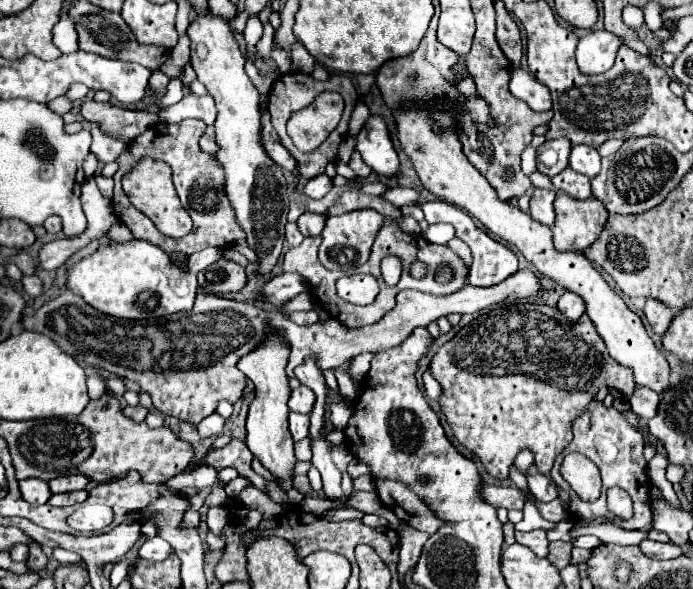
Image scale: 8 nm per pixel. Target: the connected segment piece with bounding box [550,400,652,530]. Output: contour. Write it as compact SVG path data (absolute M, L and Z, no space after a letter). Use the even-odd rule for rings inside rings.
M592 400L586 408L584 414L580 414L574 424L572 424L572 432L574 432L574 440L570 442L570 446L560 453L556 458L553 467L550 471L550 477L560 488L572 494L572 508L574 514L582 520L590 520L594 516L606 516L606 490L610 486L620 486L624 488L632 500L634 500L634 516L630 520L618 520L622 528L626 530L648 530L652 524L652 512L650 512L650 488L648 488L648 476L646 476L646 460L644 460L644 438L642 434L616 410L616 408L606 408L604 402ZM568 452L580 452L586 454L600 470L602 470L602 496L588 504L588 502L580 502L569 484L563 479L560 474L560 467L564 456Z

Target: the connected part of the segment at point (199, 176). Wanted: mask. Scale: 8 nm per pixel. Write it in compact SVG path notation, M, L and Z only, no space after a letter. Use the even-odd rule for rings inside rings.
M184 120L180 124L164 124L164 122L160 122L154 128L150 128L148 132L140 134L136 140L132 140L132 144L128 144L126 150L116 158L118 170L114 174L116 186L114 186L114 198L112 198L114 214L118 216L118 220L122 220L130 228L134 238L148 240L148 242L160 246L166 254L180 252L184 256L184 260L186 260L186 266L182 266L184 272L188 270L188 258L192 256L192 252L198 252L198 250L202 250L206 246L226 248L226 246L230 246L236 240L246 236L242 232L242 228L238 226L238 222L234 218L234 212L232 212L232 206L230 206L230 202L226 198L222 168L212 160L210 154L202 152L200 146L198 146L198 140L200 140L204 128L206 128L206 124L200 122L200 120ZM140 156L152 156L152 158L164 160L164 162L168 162L172 166L176 192L182 198L184 210L190 214L190 218L194 222L194 228L192 228L192 232L188 236L184 236L180 240L174 240L174 238L168 238L168 236L160 234L160 230L152 224L150 218L146 218L132 204L128 204L128 196L122 192L122 186L120 186L120 178L122 178L122 174L126 170L130 170L130 166L136 160L140 160Z

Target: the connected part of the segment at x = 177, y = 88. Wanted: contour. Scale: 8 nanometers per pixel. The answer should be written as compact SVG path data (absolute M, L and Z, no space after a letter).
M182 74L178 76L178 78L172 78L170 80L170 84L168 84L168 94L166 96L162 96L162 100L160 100L160 110L164 110L164 108L168 108L168 106L172 106L172 104L176 104L180 98L184 96L184 92L182 92Z

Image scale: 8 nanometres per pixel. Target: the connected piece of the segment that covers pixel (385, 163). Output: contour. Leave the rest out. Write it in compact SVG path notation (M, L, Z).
M370 116L356 136L358 146L356 150L360 152L362 160L380 176L394 178L398 172L398 154L394 150L390 130L384 122L382 116Z

